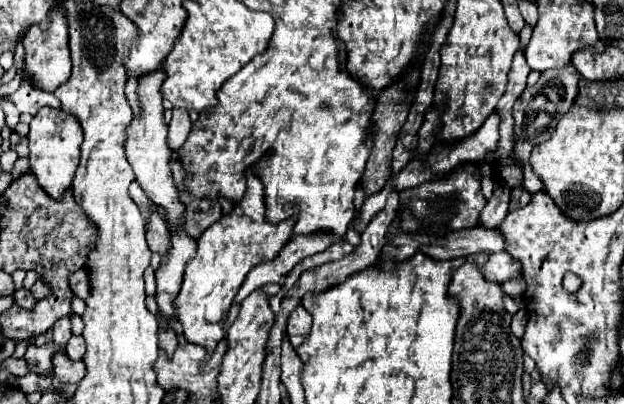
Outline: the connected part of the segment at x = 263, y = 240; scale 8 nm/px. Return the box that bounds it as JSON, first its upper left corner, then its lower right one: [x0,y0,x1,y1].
[175,167,293,353]

